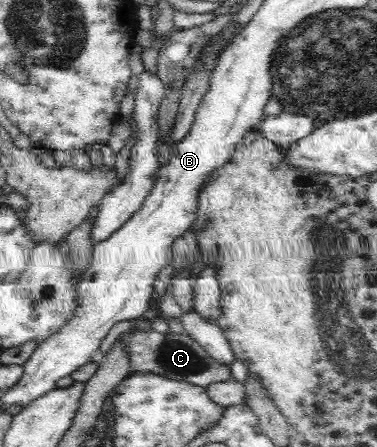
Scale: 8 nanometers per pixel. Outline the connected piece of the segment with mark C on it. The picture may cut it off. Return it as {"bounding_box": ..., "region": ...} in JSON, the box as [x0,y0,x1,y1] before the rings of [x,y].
{"bounding_box":[124,329,233,389],"region":[[[137,329],[124,333],[125,345],[130,358],[130,371],[154,372],[174,379],[208,389],[214,383],[233,379],[231,364],[218,362],[190,337],[183,334],[142,333]]]}

